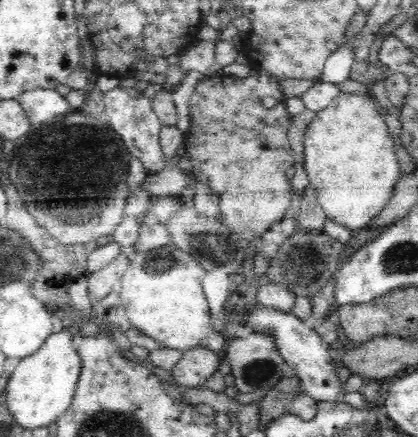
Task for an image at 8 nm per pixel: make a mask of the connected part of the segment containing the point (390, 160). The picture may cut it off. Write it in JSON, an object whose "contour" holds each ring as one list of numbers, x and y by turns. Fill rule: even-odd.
{"contour":[[340,92,330,105,316,114,305,131,302,166,310,184,318,193,318,203,325,212,326,218,350,229,358,230,368,227,374,217,382,213,388,200,392,199,394,187,402,177,393,137,382,116,382,111,376,107,368,95]]}

